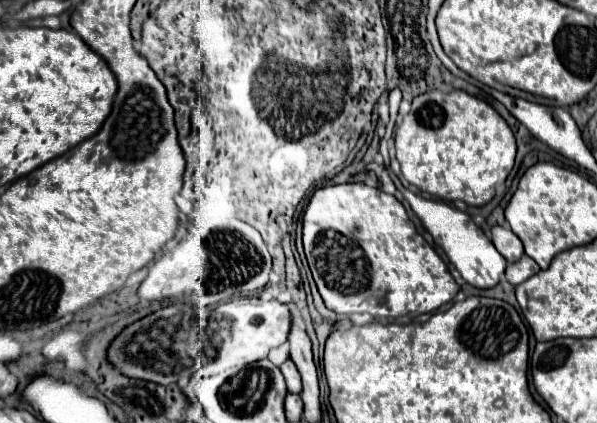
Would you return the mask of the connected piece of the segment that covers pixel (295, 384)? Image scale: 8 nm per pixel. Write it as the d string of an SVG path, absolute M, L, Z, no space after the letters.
M288 359L286 363L282 363L282 365L280 365L280 369L282 369L284 377L286 377L288 391L290 391L290 393L300 395L300 391L302 391L302 379L300 379L300 373L298 373L296 365L294 365L294 363Z

